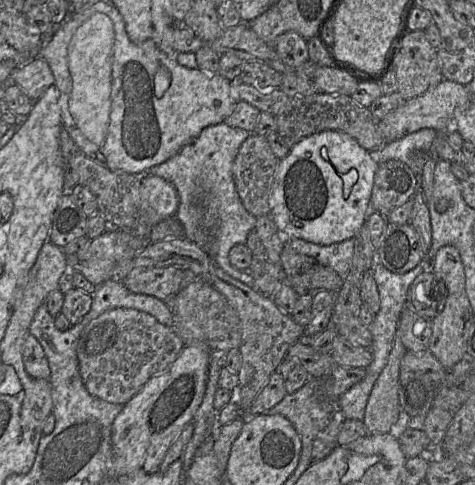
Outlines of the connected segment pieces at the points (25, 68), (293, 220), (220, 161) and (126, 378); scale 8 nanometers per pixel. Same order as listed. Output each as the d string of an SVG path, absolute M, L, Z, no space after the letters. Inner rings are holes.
M37 57L16 68L10 82L19 86L32 101L37 101L55 83L55 78L48 63Z
M326 130L310 135L291 147L288 155L280 159L276 168L275 179L270 197L270 215L279 232L284 236L284 240L289 242L291 238L299 238L305 241L326 246L355 238L362 226L365 224L370 211L370 199L374 185L374 177L378 168L375 155L362 148L358 142L349 134L342 131Z
M225 122L208 126L192 142L165 162L152 167L147 173L171 182L179 195L179 207L175 218L184 228L184 237L214 259L217 265L232 278L255 288L252 276L247 270L237 270L229 260L230 250L237 244L245 244L248 235L256 225L257 218L243 206L234 178L234 161L242 143L250 132L227 125ZM201 214L217 214L217 229L210 236L201 224Z
M114 308L108 310L97 318L90 321L83 329L76 346L76 354L78 359L79 373L82 382L92 396L95 396L101 400L104 400L113 404L125 405L128 403L137 393L141 391L144 385L156 374L164 372L178 357L182 349L184 348L184 342L178 335L176 330L172 327L166 326L160 323L154 316L135 309L130 308Z

